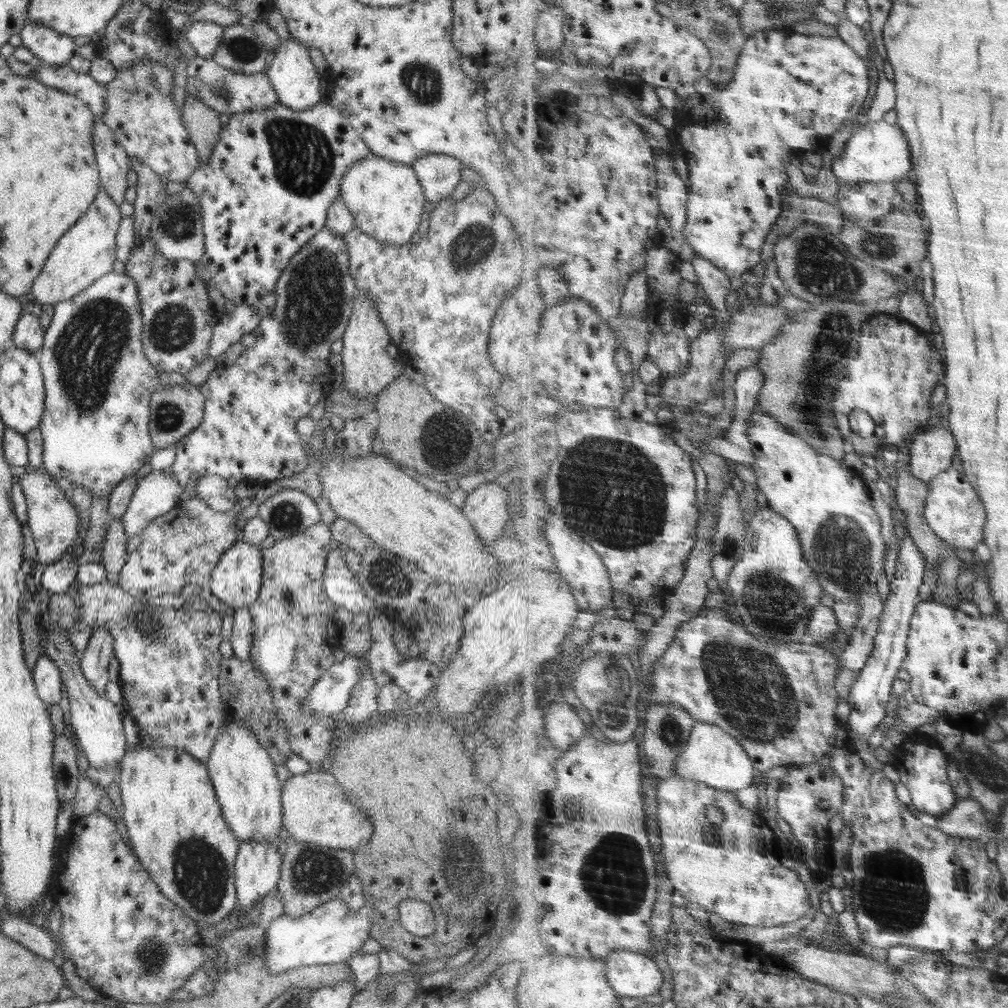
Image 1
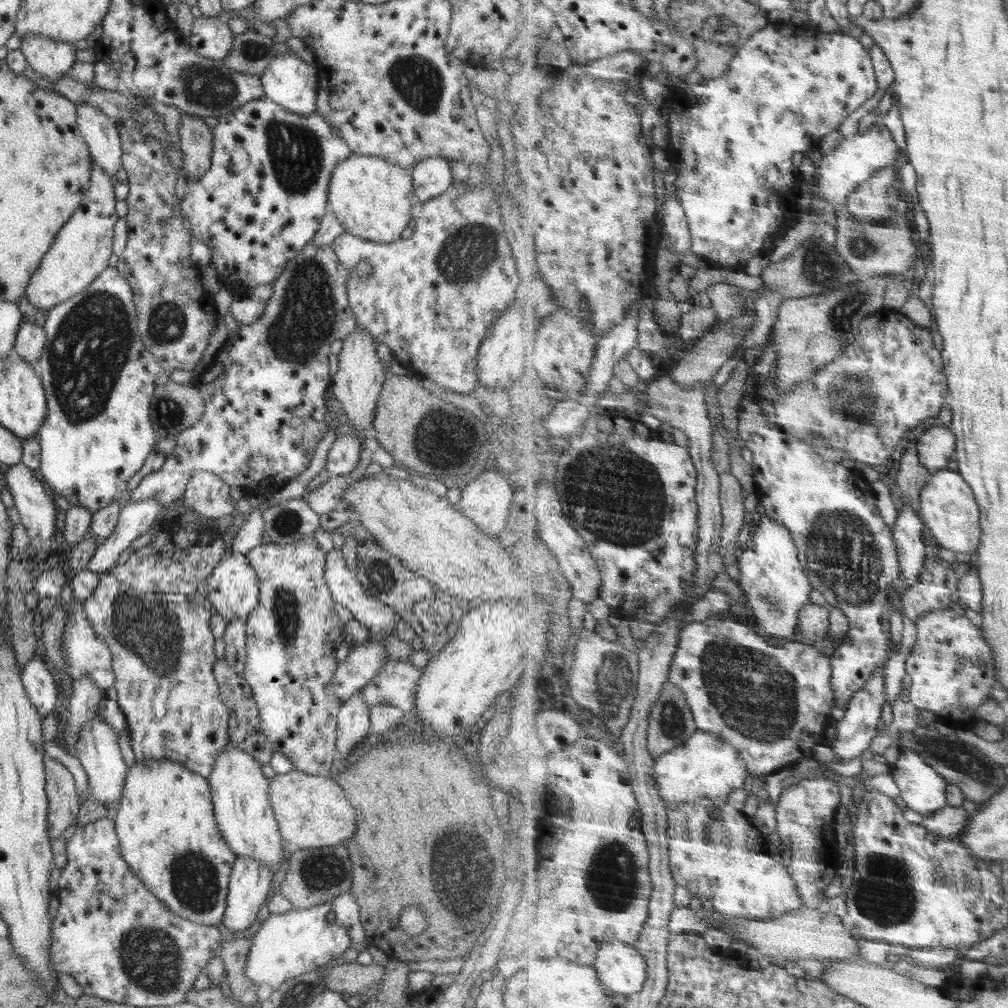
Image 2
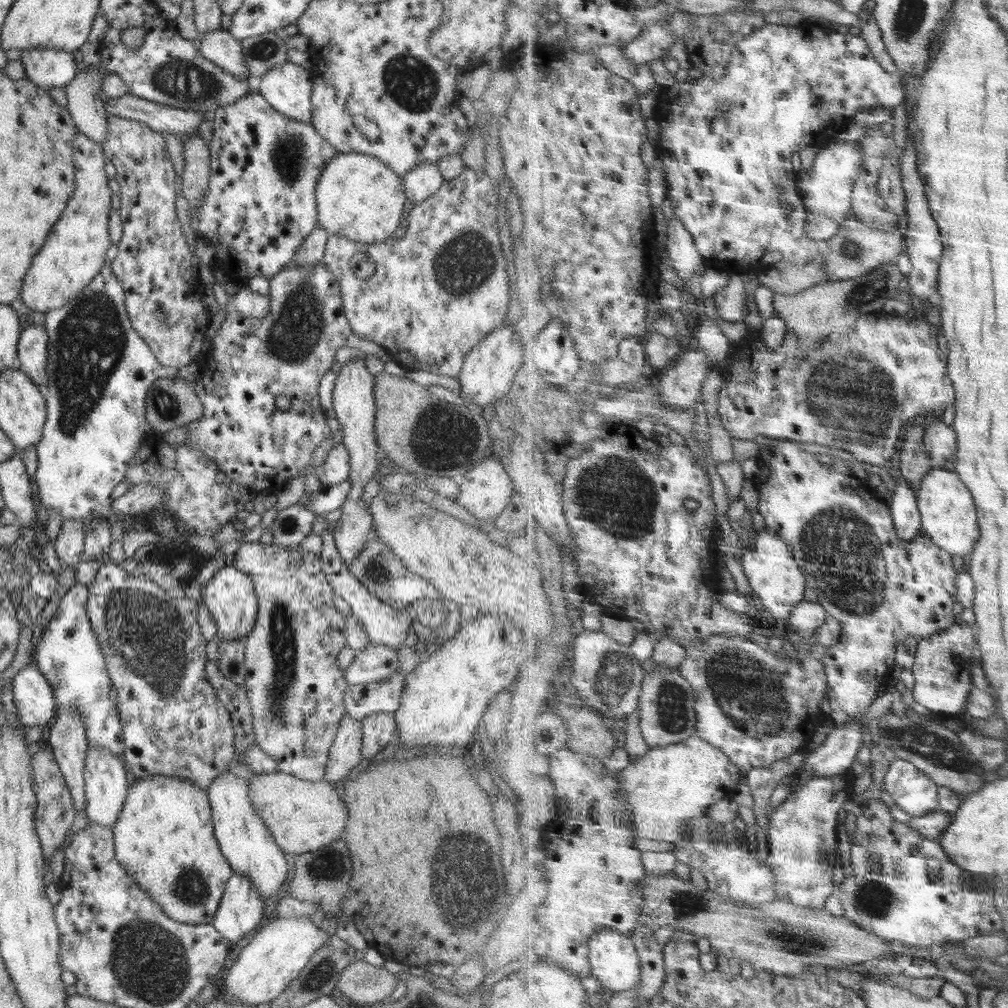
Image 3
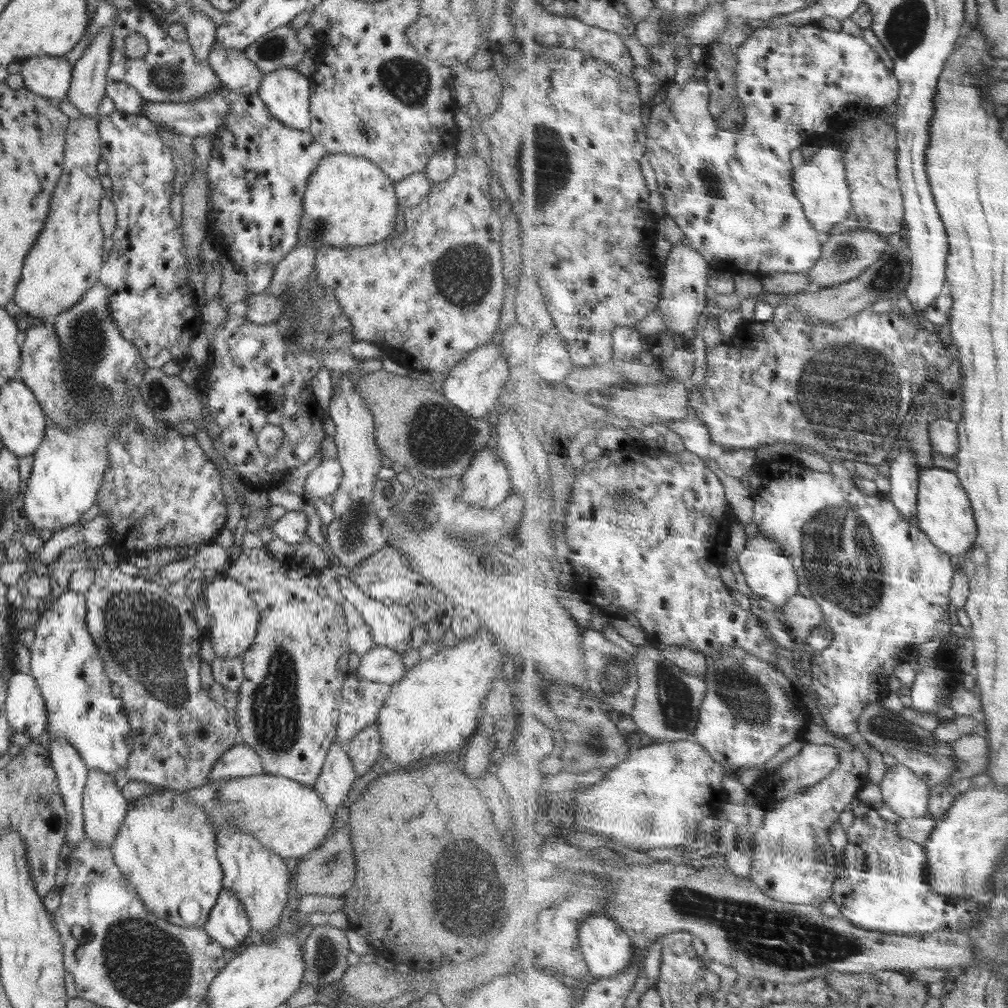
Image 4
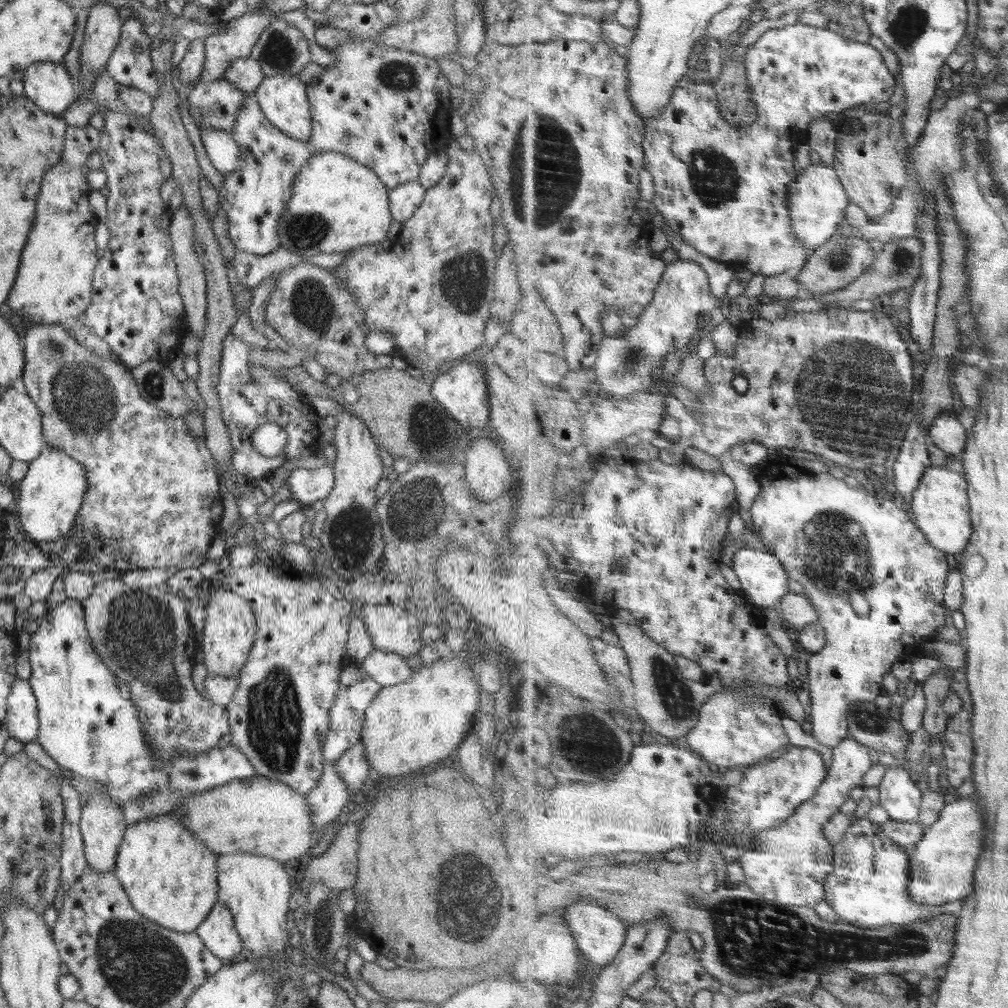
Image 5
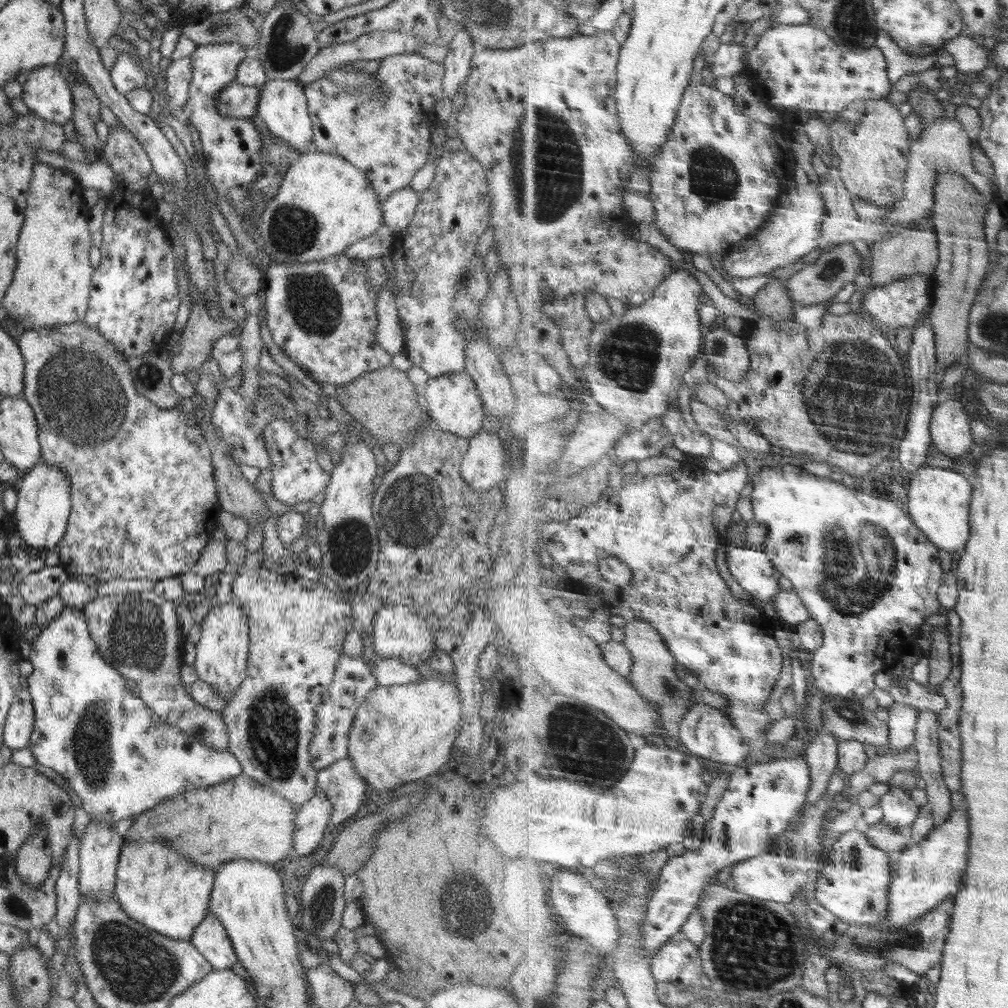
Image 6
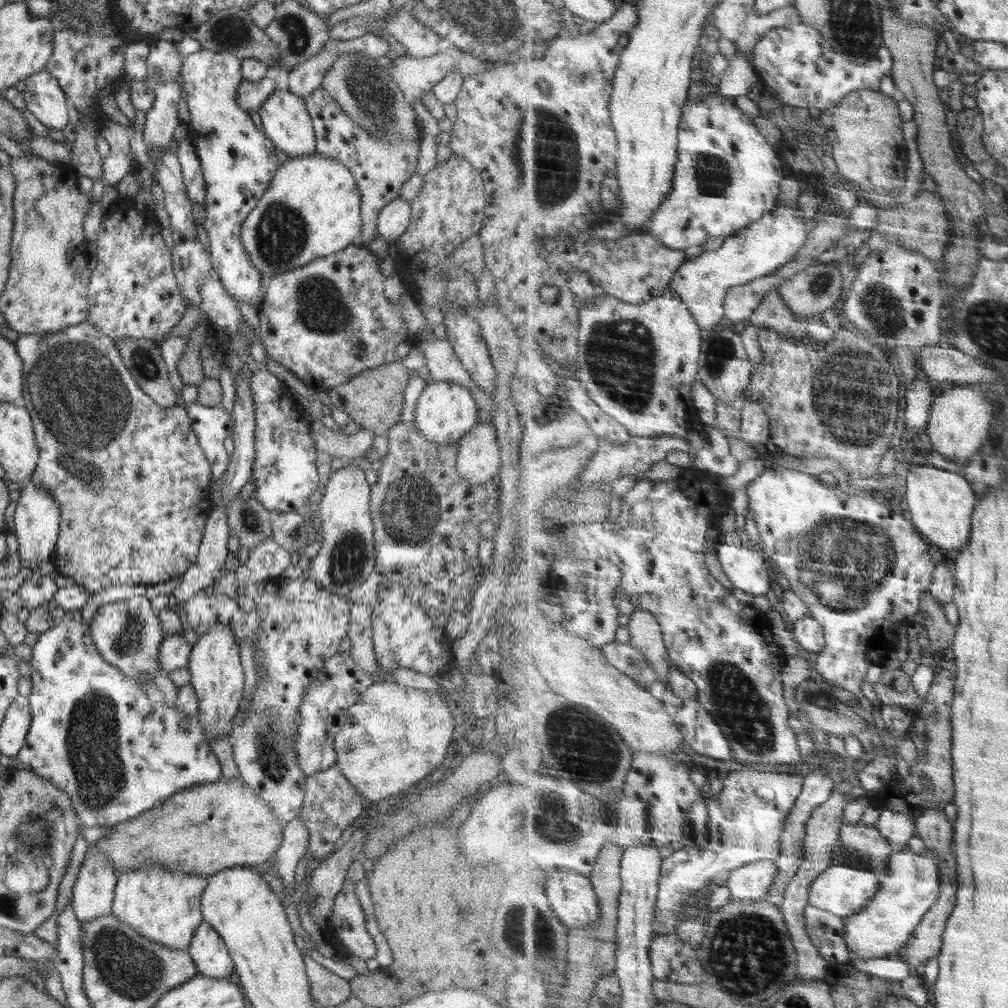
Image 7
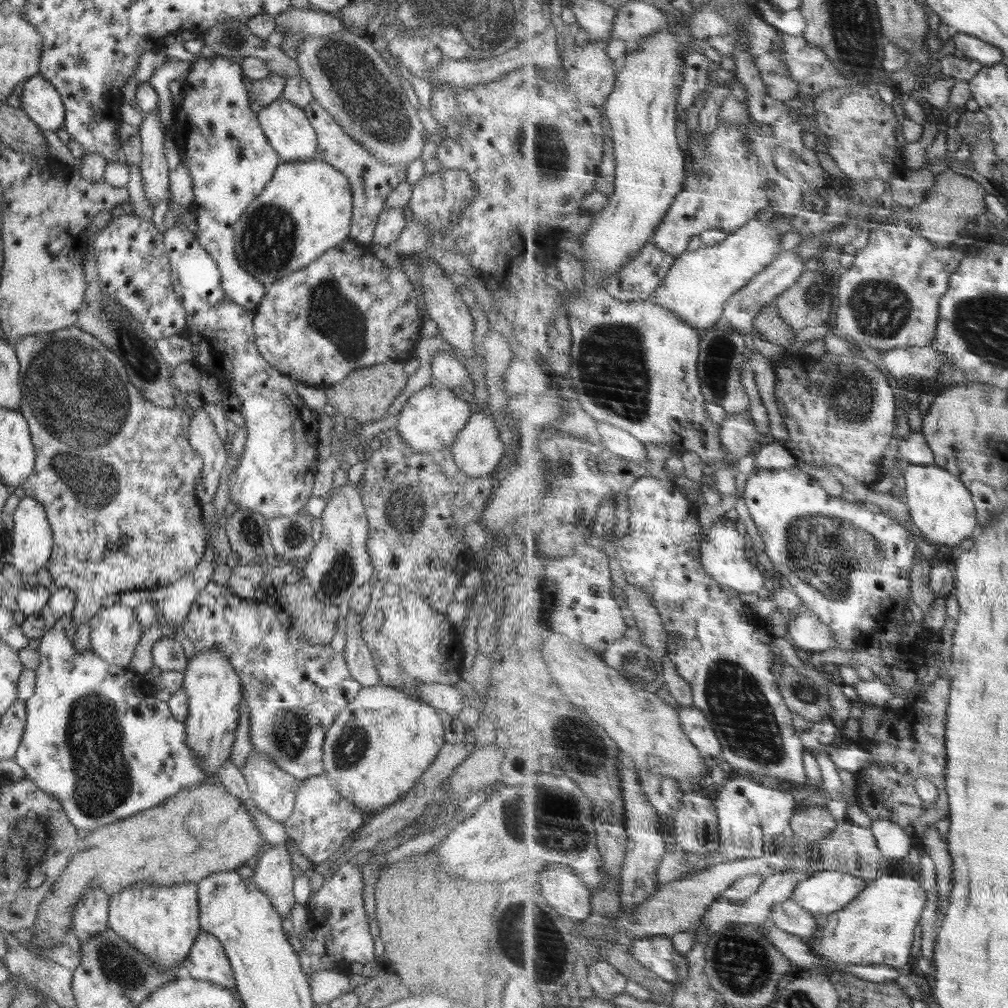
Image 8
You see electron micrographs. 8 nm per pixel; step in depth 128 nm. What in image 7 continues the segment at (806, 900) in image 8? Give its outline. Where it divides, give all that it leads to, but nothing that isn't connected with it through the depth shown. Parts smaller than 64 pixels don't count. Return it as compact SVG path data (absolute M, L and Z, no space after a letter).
M840 844L837 853L837 859L831 868L814 882L810 890L810 904L843 917L850 917L860 914L872 902L872 898L876 898L876 894L882 890L883 876L865 864L860 852Z

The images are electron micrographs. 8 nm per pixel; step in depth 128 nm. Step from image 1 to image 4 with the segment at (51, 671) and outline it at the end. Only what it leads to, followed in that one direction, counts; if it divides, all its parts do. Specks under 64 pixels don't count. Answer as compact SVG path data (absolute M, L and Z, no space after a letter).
M11 673L7 682L5 710L11 729L29 734L33 741L47 731L49 713L34 676Z

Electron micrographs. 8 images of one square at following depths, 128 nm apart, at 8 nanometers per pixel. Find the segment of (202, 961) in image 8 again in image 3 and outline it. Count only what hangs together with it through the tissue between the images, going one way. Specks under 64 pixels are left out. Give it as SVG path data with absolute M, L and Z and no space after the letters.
M232 873L212 920L214 928L232 946L256 929L264 917L264 901L258 887L250 877Z

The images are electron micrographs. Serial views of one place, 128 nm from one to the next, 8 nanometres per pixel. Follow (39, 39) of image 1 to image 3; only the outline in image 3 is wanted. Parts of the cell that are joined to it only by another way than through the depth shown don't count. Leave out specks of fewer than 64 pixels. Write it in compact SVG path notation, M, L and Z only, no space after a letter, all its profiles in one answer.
M36 47L24 49L21 55L26 77L45 91L65 86L76 76L78 66L70 51Z

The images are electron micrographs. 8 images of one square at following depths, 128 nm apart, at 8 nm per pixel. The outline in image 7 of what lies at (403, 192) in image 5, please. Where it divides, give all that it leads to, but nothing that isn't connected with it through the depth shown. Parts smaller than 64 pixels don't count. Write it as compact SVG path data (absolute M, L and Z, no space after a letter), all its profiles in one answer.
M398 197L390 201L378 213L377 233L388 243L398 242L410 224L412 207L410 201Z

